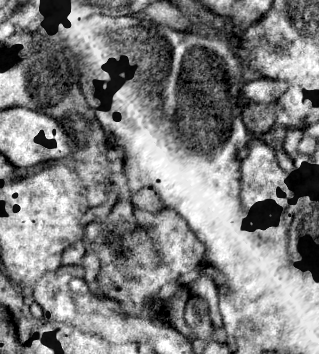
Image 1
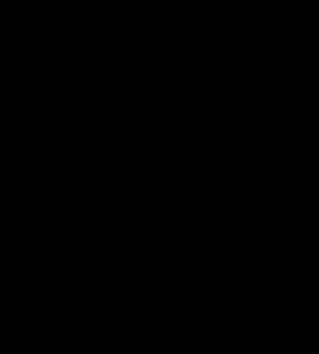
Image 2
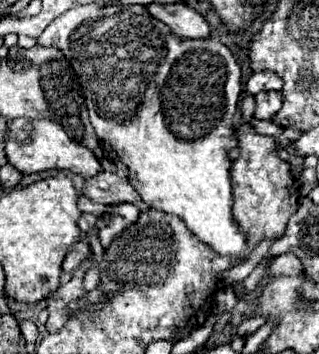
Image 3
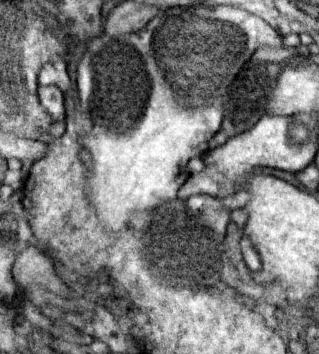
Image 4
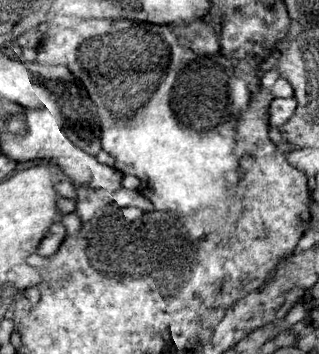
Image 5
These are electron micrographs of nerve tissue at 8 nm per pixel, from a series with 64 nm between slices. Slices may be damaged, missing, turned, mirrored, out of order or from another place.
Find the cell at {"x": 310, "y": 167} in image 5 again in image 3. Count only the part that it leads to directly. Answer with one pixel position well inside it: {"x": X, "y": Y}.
{"x": 315, "y": 142}

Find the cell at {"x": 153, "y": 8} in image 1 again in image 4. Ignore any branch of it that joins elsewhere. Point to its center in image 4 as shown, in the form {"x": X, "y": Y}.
{"x": 129, "y": 18}

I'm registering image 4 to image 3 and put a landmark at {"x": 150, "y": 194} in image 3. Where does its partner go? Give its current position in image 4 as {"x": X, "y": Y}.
{"x": 168, "y": 189}

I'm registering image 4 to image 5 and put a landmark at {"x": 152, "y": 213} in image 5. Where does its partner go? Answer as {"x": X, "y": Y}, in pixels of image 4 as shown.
{"x": 178, "y": 201}

